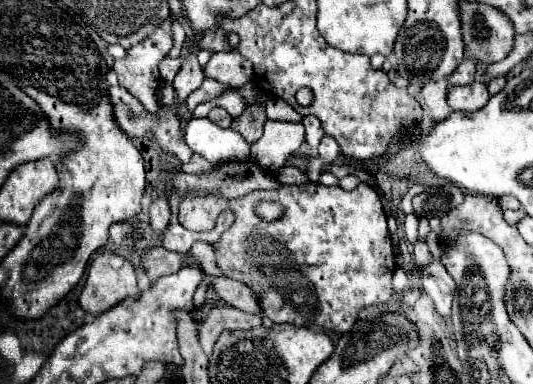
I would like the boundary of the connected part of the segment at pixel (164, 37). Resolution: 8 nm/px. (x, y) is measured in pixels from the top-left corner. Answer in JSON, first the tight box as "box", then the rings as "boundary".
{"box":[114,16,173,112],"boundary":[[[170,16],[166,21],[162,23],[162,26],[150,34],[144,42],[132,46],[128,50],[128,58],[124,60],[116,60],[114,62],[114,72],[118,74],[118,82],[132,94],[136,96],[142,106],[148,110],[148,112],[158,112],[160,104],[158,104],[158,88],[160,88],[160,74],[158,74],[158,62],[167,56],[171,48],[173,47],[173,40],[171,34],[173,18]]]}

